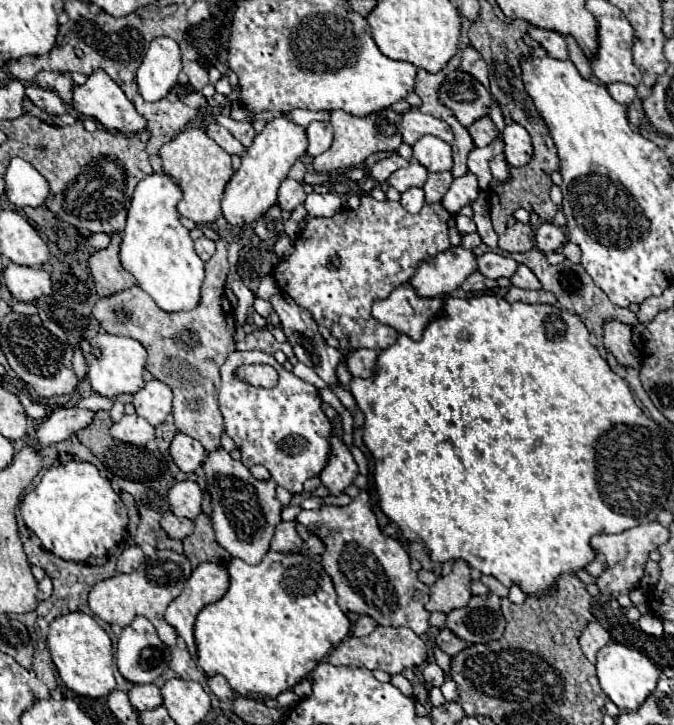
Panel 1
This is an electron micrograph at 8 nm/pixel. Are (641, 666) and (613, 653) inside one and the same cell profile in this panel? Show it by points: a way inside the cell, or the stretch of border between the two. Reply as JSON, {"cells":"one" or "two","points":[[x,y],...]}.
{"cells":"one","points":[[629,658]]}

